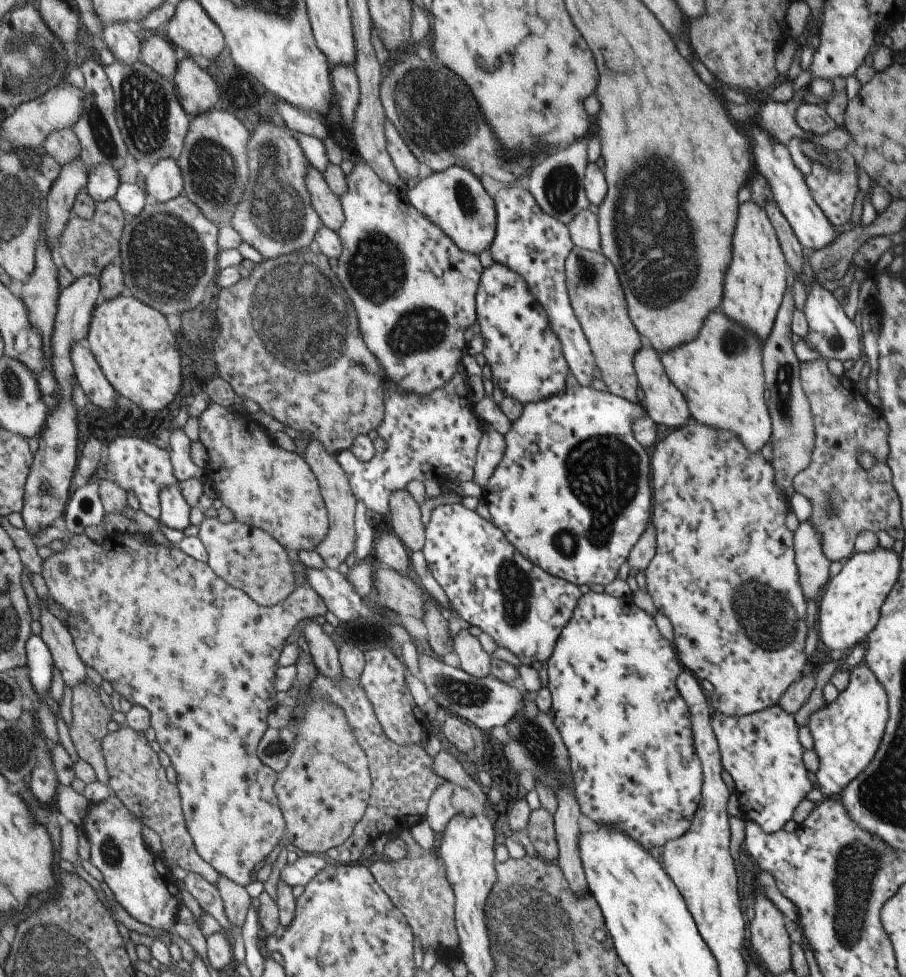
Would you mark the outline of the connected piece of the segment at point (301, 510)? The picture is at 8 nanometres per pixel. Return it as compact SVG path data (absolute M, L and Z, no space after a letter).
M210 402L198 419L198 439L207 452L207 462L200 477L211 482L215 498L231 513L234 522L263 530L285 550L297 553L299 550L313 551L327 534L327 514L318 482L304 458L294 451L286 451L273 444L272 438L263 427L250 414L236 407L223 407Z

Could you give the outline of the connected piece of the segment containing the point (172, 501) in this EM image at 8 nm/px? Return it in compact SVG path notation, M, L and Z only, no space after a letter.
M177 486L159 488L159 522L171 530L185 530L189 526L190 506L181 498Z

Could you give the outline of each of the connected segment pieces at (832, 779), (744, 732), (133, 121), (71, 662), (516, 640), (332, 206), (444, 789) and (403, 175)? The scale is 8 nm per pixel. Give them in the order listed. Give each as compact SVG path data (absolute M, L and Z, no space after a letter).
M863 662L849 668L847 688L807 720L813 752L819 758L819 767L813 773L815 786L823 796L837 796L871 762L888 716L887 694L873 672Z
M773 704L745 716L725 716L713 710L710 718L721 766L733 779L742 818L755 822L763 832L777 832L791 820L797 804L813 789L802 763L805 748L798 741L793 714Z
M140 61L125 66L120 62L104 65L105 76L114 96L114 115L126 151L135 158L154 165L161 158L179 158L190 117L177 102L174 84L161 78Z
M39 599L38 622L41 626L40 637L49 649L53 664L65 686L73 688L87 680L85 666L79 658L73 646L70 632L67 632L66 625L53 616Z
M459 502L432 508L429 522L424 527L421 552L429 572L461 620L489 634L497 647L509 650L513 656L517 656L521 665L545 662L551 656L555 641L571 618L580 596L576 585L533 566L515 550L499 528Z
M309 166L303 182L309 193L311 206L321 219L322 226L335 231L339 230L344 220L340 200L329 190L322 173L313 166Z
M445 780L441 782L429 797L426 813L424 814L425 822L435 833L436 837L443 832L445 824L451 820L451 816L456 813L455 808L451 806L451 792L453 792L453 783Z
M385 117L385 142L387 152L397 174L407 185L414 183L418 179L418 160L411 154L387 117Z

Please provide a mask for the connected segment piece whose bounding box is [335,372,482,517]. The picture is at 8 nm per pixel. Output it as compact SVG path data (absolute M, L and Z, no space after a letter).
M455 372L447 384L441 386L425 396L417 396L413 392L401 392L393 382L389 382L383 375L381 378L381 388L383 388L383 420L374 431L382 438L387 447L381 453L374 453L369 462L356 462L352 460L350 449L343 450L335 455L337 464L345 472L345 478L349 482L351 494L355 500L359 500L366 510L375 512L379 516L387 516L389 512L388 500L393 490L403 490L405 484L410 480L419 482L435 479L437 482L467 482L472 478L475 464L475 452L481 438L479 430L481 419L475 416L474 404L468 394L468 383L465 376Z

